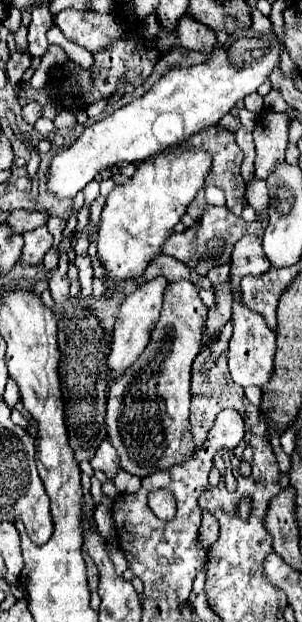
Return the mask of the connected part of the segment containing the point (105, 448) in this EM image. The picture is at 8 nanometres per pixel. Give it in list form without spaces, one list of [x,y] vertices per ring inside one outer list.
[[[107,439],[99,445],[95,457],[91,459],[91,467],[97,471],[103,471],[107,479],[115,479],[115,475],[119,473],[119,455]]]

